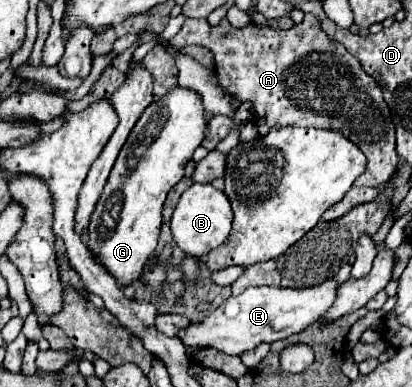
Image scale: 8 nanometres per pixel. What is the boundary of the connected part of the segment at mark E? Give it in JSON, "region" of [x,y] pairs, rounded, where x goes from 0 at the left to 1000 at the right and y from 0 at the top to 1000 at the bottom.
{"region":[[[808,724],[784,729],[769,744],[658,744],[658,739],[609,739],[580,765],[556,765],[527,801],[488,827],[444,848],[430,873],[459,899],[522,899],[556,920],[585,920],[600,904],[624,899],[648,884],[663,889],[672,879],[692,879],[706,863],[735,858],[760,837],[813,775],[823,734]]]}

